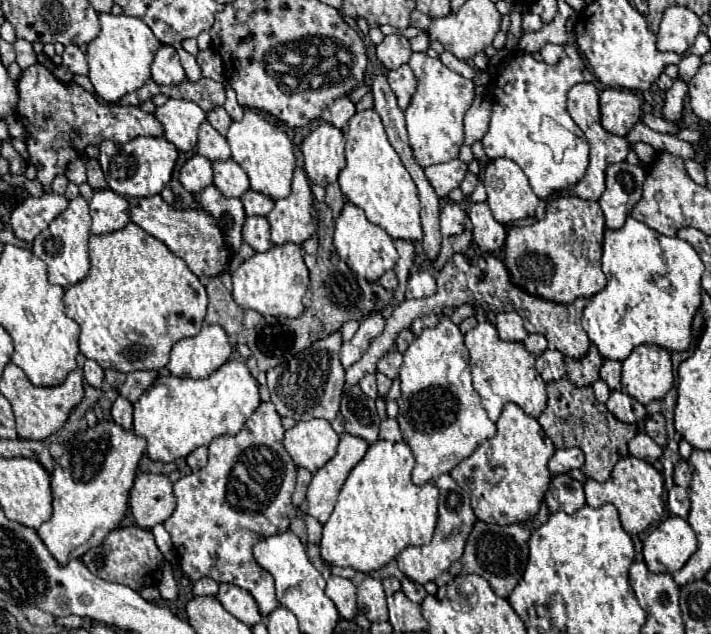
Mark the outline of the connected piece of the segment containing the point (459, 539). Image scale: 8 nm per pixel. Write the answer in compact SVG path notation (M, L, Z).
M442 474L436 480L436 486L440 490L440 502L438 502L438 524L436 524L432 542L424 544L424 546L408 546L396 556L398 568L418 584L434 582L442 572L446 572L450 568L452 562L456 562L462 556L468 534L476 522L476 516L470 508L468 494L458 486L458 482L454 482L454 478L450 474Z

